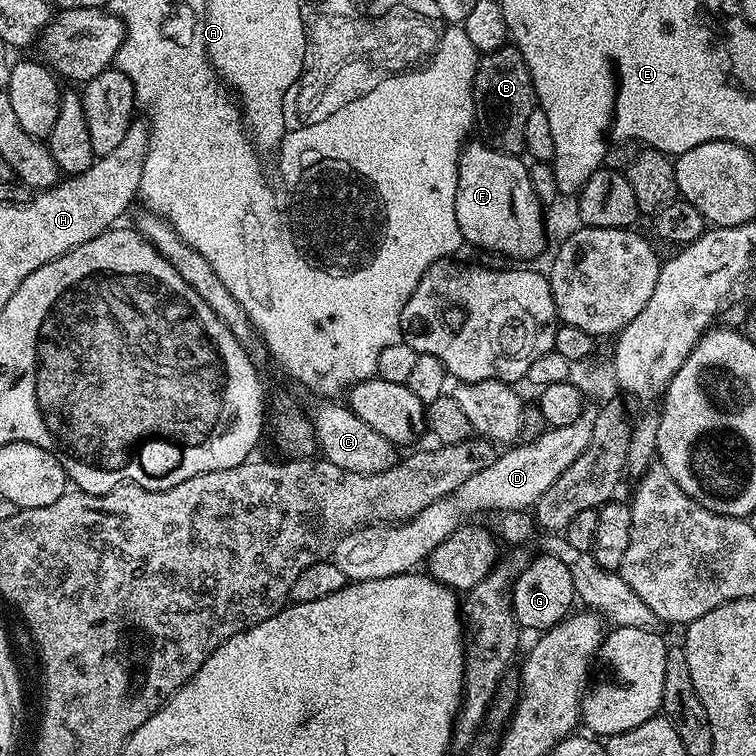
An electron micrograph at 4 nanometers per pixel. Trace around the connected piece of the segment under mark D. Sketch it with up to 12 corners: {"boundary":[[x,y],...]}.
{"boundary":[[596,412],[501,451],[403,524],[336,543],[348,582],[419,569],[464,515],[531,509],[590,446]]}

